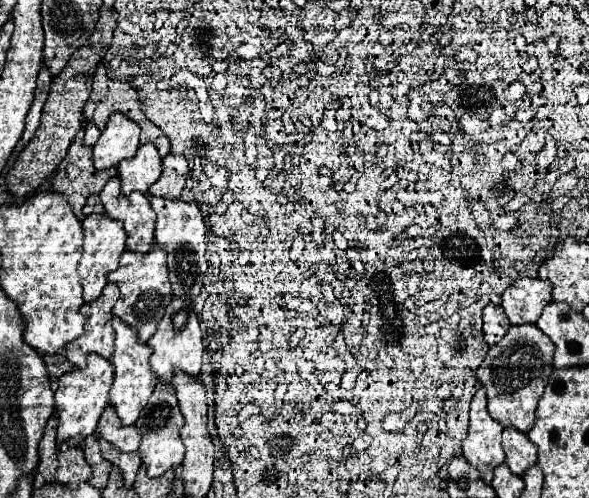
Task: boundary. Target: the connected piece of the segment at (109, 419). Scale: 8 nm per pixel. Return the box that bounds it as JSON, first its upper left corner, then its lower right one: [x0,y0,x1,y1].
[97,405,141,453]

